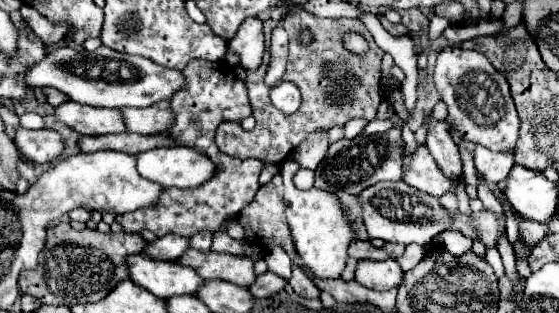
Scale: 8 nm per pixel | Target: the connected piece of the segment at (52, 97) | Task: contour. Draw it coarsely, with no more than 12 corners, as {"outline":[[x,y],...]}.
{"outline":[[44,88],[46,100],[56,108],[70,100],[56,88]]}

